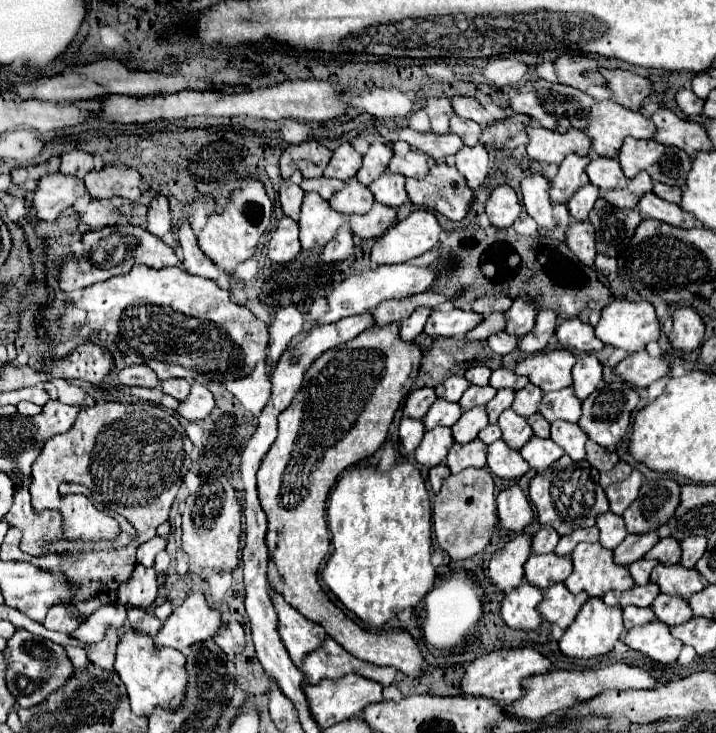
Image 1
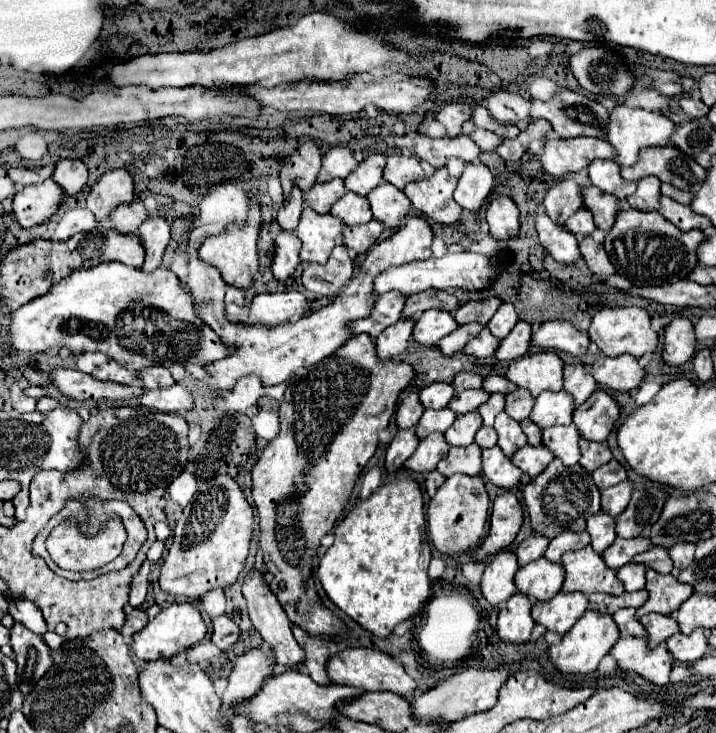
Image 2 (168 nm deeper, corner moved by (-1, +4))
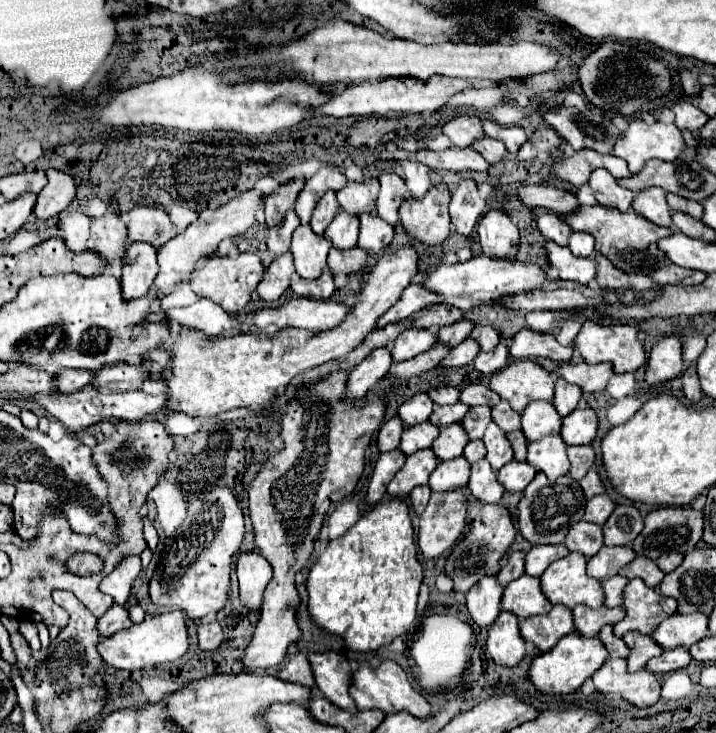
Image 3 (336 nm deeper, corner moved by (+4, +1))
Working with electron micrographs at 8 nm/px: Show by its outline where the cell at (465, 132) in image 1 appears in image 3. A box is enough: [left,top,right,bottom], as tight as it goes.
[472,138,508,164]

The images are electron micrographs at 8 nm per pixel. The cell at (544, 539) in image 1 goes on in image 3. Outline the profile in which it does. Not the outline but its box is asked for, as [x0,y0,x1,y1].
[498,552,524,586]

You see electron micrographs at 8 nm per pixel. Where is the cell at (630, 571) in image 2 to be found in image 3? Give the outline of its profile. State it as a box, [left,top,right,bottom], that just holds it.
[602,576,626,608]

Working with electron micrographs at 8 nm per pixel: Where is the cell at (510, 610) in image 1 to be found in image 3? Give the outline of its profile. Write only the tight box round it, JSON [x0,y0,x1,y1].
[486,612,524,668]

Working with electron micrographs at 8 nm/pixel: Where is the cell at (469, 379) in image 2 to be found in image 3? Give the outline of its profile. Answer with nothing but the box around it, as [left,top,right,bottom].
[426,386,460,406]

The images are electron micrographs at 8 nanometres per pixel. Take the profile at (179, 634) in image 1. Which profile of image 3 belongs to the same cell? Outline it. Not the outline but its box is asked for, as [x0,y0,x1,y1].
[96,610,188,672]

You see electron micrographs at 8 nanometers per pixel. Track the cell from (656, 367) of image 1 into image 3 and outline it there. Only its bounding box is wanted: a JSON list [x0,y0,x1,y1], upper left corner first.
[556,362,614,392]

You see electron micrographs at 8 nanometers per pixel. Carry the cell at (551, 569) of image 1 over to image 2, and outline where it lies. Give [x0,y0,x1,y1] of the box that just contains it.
[515,557,565,601]

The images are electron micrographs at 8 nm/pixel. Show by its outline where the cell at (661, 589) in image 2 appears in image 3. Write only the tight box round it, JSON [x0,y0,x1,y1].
[614,578,676,638]

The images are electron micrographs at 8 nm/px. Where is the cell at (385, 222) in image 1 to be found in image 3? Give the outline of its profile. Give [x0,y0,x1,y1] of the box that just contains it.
[328,248,368,276]

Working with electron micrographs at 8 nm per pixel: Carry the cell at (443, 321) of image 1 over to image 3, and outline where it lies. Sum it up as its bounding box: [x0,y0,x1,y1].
[390,328,436,362]

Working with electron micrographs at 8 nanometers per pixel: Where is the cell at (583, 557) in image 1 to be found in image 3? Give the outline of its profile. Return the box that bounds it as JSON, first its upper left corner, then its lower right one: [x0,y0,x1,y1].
[540,552,602,608]

